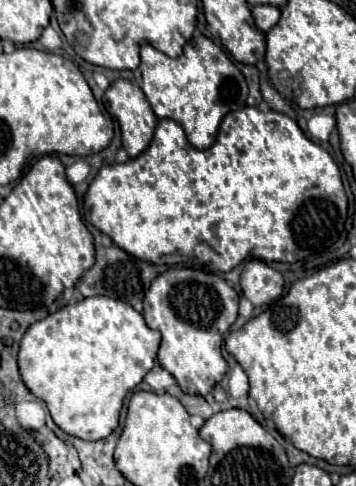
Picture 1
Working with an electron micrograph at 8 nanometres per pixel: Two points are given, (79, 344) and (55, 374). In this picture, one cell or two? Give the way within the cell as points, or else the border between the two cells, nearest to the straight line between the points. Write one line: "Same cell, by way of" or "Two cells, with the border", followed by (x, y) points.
Same cell, by way of (59, 357)

